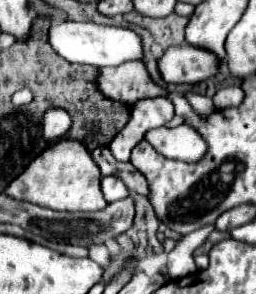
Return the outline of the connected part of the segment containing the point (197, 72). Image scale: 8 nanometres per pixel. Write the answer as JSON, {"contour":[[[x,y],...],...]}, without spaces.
{"contour":[[[173,46],[165,50],[163,56],[157,60],[159,74],[167,84],[195,84],[207,80],[209,76],[215,76],[219,72],[217,64],[219,62],[215,54],[195,46]]]}

